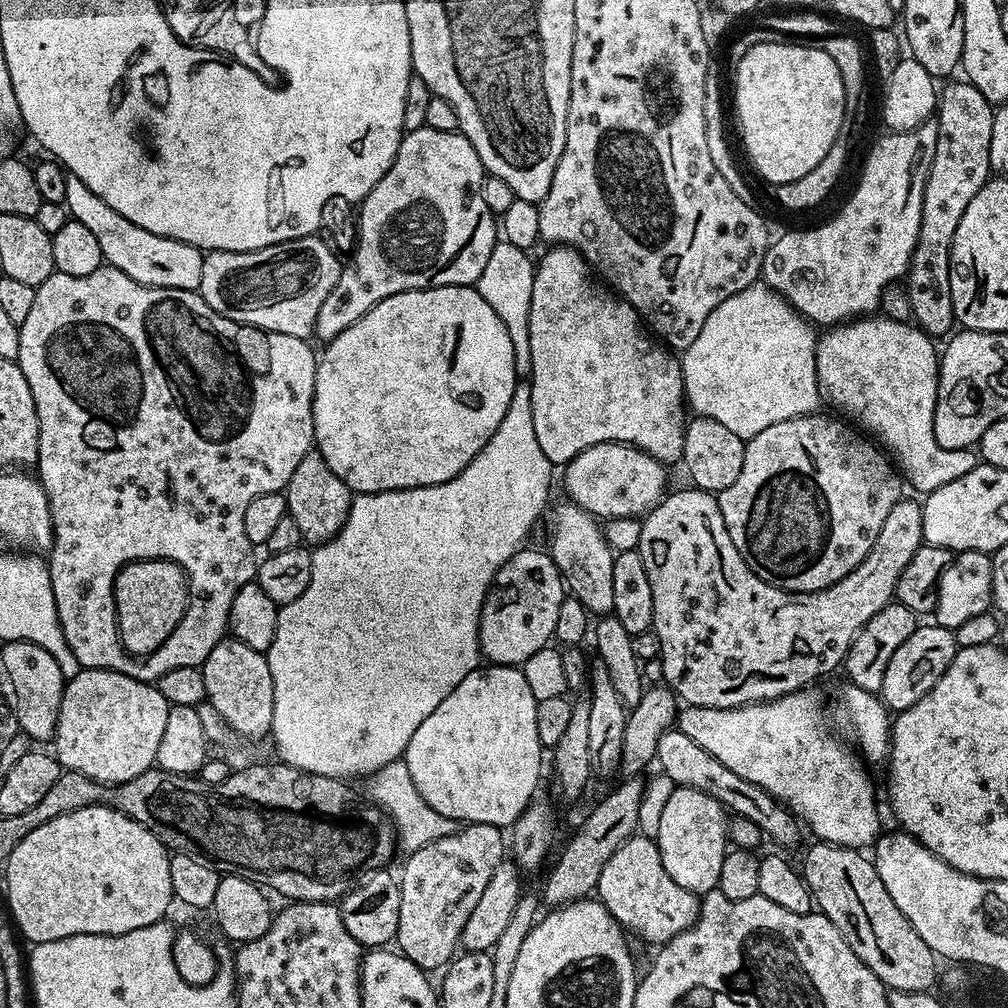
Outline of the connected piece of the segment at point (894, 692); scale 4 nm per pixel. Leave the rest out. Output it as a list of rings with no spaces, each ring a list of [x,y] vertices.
[[[935,622],[921,623],[916,627],[914,634],[910,634],[910,638],[906,638],[906,642],[898,646],[898,651],[891,656],[890,663],[886,665],[886,675],[878,693],[884,701],[884,707],[899,714],[914,706],[918,698],[930,694],[934,682],[938,682],[938,678],[946,674],[946,666],[950,666],[957,654],[956,636],[957,633],[953,629],[943,628]]]

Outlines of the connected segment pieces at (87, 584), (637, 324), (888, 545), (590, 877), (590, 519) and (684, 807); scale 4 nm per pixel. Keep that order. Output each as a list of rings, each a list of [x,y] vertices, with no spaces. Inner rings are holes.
[[[107,262],[101,264],[98,270],[81,276],[55,271],[50,278],[46,278],[46,282],[38,285],[34,306],[26,322],[20,324],[16,363],[20,365],[22,374],[26,374],[26,382],[30,382],[30,394],[34,394],[34,406],[38,410],[38,479],[48,496],[52,515],[52,546],[46,560],[50,586],[54,586],[54,602],[66,646],[74,650],[74,658],[78,658],[81,669],[101,668],[155,682],[162,674],[175,668],[200,668],[206,658],[210,658],[210,650],[225,639],[230,602],[234,602],[234,594],[238,594],[242,586],[253,583],[258,567],[257,557],[252,557],[254,546],[250,538],[246,538],[242,523],[246,509],[254,498],[258,498],[258,494],[284,492],[298,462],[302,462],[302,458],[306,458],[306,454],[314,448],[312,403],[318,356],[315,351],[312,353],[310,345],[308,340],[294,338],[290,334],[265,332],[263,328],[234,322],[215,312],[199,291],[146,286]],[[148,559],[172,560],[184,569],[188,580],[188,605],[173,633],[141,662],[129,655],[117,631],[115,578],[128,564]]]
[[[558,244],[549,247],[547,251],[548,253],[535,265],[534,294],[530,298],[530,358],[532,359],[530,383],[534,406],[534,435],[538,438],[538,446],[542,446],[542,454],[546,454],[546,458],[553,466],[563,466],[570,463],[578,454],[582,454],[582,450],[595,444],[632,444],[636,448],[641,448],[646,454],[658,458],[665,466],[672,466],[672,463],[675,460],[677,463],[684,454],[686,397],[681,361],[677,357],[675,360],[672,357],[675,355],[663,343],[653,339],[640,313],[634,310],[634,306],[630,306],[628,300],[613,291],[607,283],[597,279],[592,265],[585,260],[584,255],[577,248]]]
[[[687,487],[681,492],[669,491],[664,499],[643,517],[638,551],[642,562],[646,562],[646,574],[650,578],[650,594],[654,594],[651,631],[656,632],[656,640],[660,643],[658,657],[664,671],[663,683],[671,688],[677,697],[688,706],[737,708],[743,704],[757,704],[763,700],[773,700],[791,692],[799,692],[808,686],[811,680],[816,680],[819,676],[834,671],[835,668],[837,671],[843,665],[844,655],[850,650],[858,630],[862,630],[862,626],[866,626],[866,622],[870,622],[870,618],[874,618],[874,614],[878,614],[878,610],[893,603],[898,578],[901,576],[902,570],[906,570],[906,562],[910,562],[910,558],[924,543],[924,531],[922,530],[924,509],[921,501],[902,498],[894,506],[894,510],[890,510],[890,514],[886,514],[886,522],[882,526],[878,538],[874,538],[874,546],[870,546],[870,554],[866,554],[866,558],[862,558],[862,562],[858,562],[858,566],[854,570],[850,570],[850,574],[846,574],[846,578],[842,578],[817,592],[786,592],[784,589],[758,578],[758,574],[754,574],[754,570],[750,570],[750,566],[746,566],[742,554],[738,554],[738,546],[734,546],[734,542],[730,542],[730,534],[726,530],[726,522],[722,518],[719,499],[713,493],[703,492],[698,487]]]
[[[643,775],[630,776],[620,780],[617,788],[612,788],[592,809],[588,817],[576,828],[576,833],[568,840],[568,845],[560,852],[556,865],[548,872],[544,880],[545,905],[559,906],[570,900],[582,900],[591,897],[596,890],[598,874],[602,874],[602,866],[610,859],[610,854],[618,850],[638,832],[638,806],[642,802],[642,794],[646,783]]]
[[[561,499],[561,504],[553,503],[547,509],[548,520],[548,545],[546,551],[552,557],[554,566],[560,571],[560,578],[564,581],[564,587],[593,617],[607,616],[614,606],[614,553],[604,537],[601,521],[590,515],[582,506],[572,503],[571,500]]]
[[[676,786],[659,819],[658,834],[654,838],[662,854],[666,874],[686,890],[703,894],[715,889],[722,874],[722,858],[729,851],[728,821],[723,804],[708,792],[697,788]]]

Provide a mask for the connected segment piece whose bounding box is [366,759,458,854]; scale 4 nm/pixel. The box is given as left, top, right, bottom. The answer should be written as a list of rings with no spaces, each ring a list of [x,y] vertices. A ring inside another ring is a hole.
[[[403,759],[390,762],[382,766],[377,772],[367,777],[367,795],[379,804],[396,828],[396,839],[401,853],[407,854],[422,850],[422,846],[430,846],[430,842],[438,842],[438,838],[446,838],[446,834],[455,832],[457,821],[446,818],[418,794],[418,786],[414,786],[414,778],[410,778],[410,770],[405,766]]]

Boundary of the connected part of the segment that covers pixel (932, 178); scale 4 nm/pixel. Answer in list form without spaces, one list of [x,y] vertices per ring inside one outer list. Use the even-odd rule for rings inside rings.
[[[948,84],[938,92],[938,150],[934,154],[934,162],[930,166],[930,174],[924,191],[922,202],[922,226],[918,234],[916,249],[908,267],[906,285],[908,284],[908,304],[912,307],[915,323],[923,332],[933,338],[947,337],[954,328],[952,299],[950,298],[950,246],[954,242],[954,230],[958,230],[958,221],[966,206],[970,206],[970,198],[982,190],[982,186],[990,178],[990,134],[994,134],[994,106],[986,98],[982,98],[982,90],[973,84]]]

